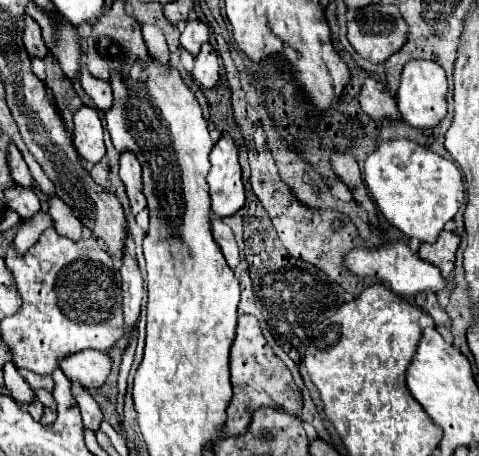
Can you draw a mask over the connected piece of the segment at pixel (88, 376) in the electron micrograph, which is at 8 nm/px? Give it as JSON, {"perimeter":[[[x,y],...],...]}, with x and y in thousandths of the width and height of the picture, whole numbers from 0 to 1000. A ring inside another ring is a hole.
{"perimeter":[[[175,765],[125,792],[125,809],[134,814],[134,822],[146,836],[163,836],[175,853],[217,844],[230,805],[234,805],[230,783],[221,774],[192,770],[192,765]]]}

